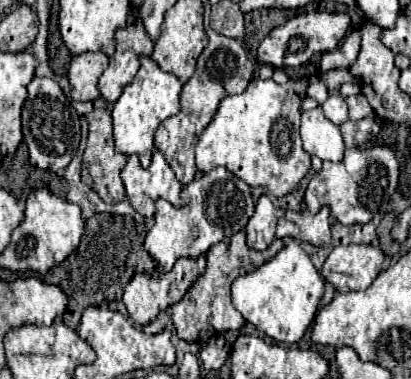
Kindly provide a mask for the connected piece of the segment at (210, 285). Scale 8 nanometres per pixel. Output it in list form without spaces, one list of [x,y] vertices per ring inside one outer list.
[[[215,244],[207,250],[207,268],[205,272],[191,284],[187,294],[171,306],[171,320],[175,324],[177,336],[189,342],[207,342],[213,334],[237,330],[243,326],[243,316],[231,304],[231,282],[241,274],[239,258],[231,254],[229,246]]]

